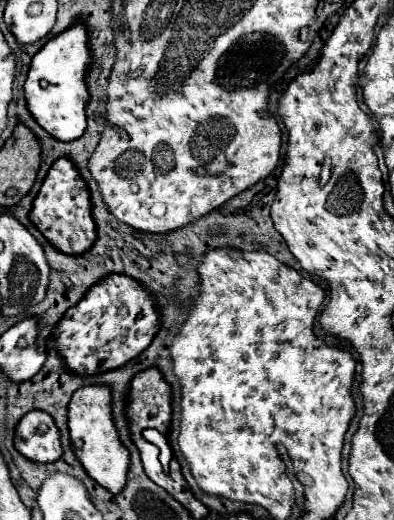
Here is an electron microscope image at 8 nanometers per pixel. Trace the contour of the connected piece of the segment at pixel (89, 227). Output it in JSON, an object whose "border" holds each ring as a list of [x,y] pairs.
{"border":[[[60,158],[48,170],[44,184],[32,204],[30,220],[42,230],[42,234],[64,254],[82,254],[96,240],[96,222],[92,218],[92,200],[88,186],[80,178],[80,170],[70,158]]]}

